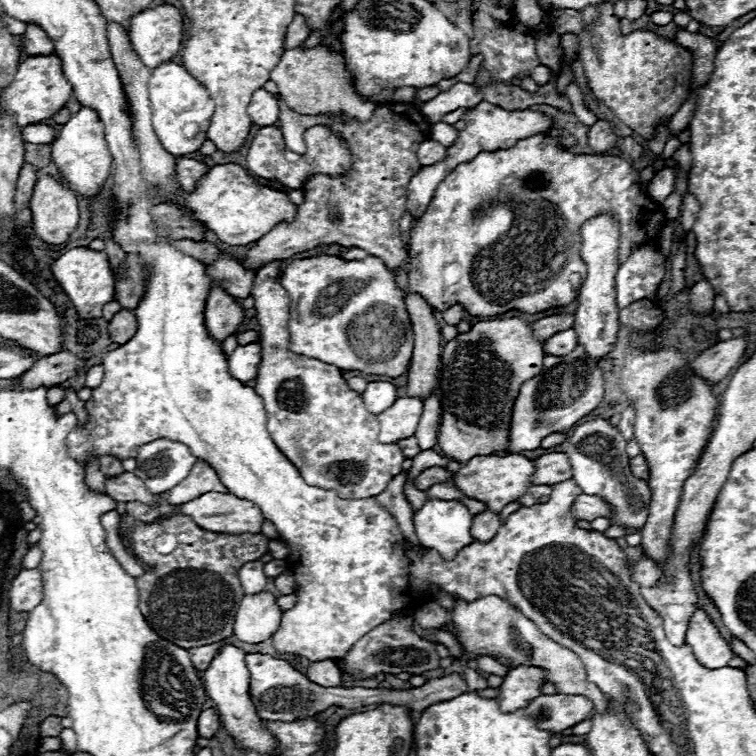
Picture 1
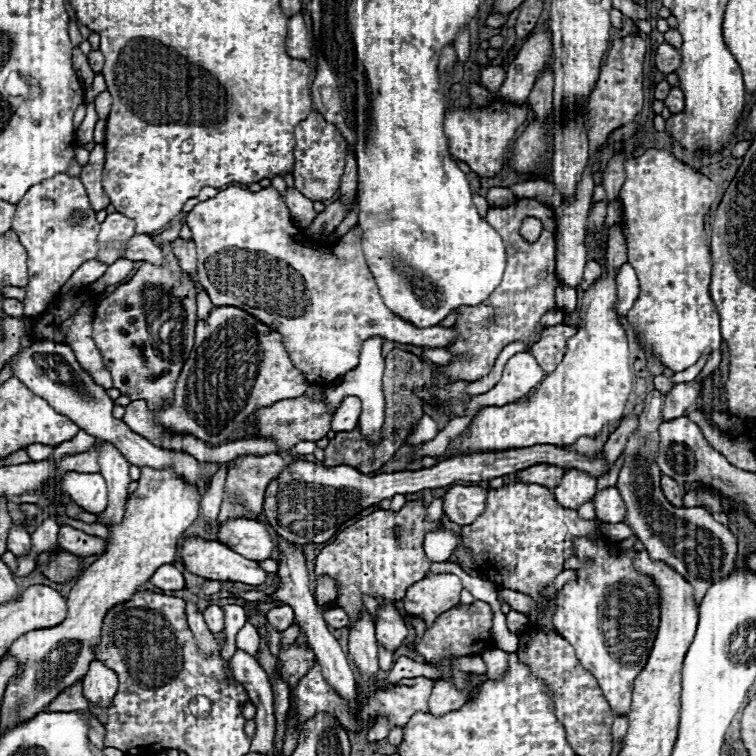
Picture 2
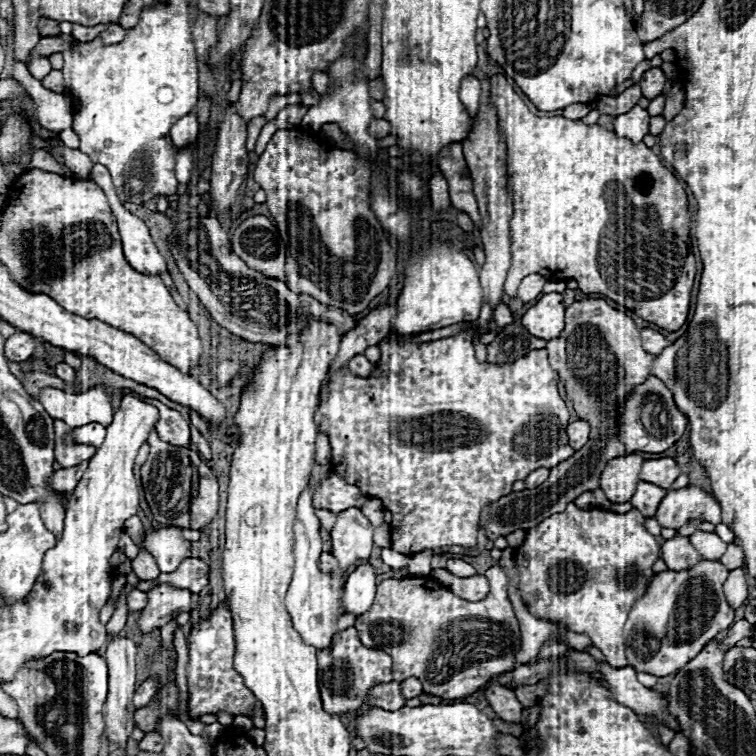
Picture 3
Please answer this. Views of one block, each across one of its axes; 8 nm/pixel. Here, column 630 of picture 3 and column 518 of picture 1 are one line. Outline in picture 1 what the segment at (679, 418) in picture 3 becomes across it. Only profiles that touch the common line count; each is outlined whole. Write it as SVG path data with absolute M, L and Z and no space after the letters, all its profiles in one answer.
M576 346L566 356L546 356L544 370L520 386L510 420L508 452L536 450L540 442L552 432L566 432L580 418L590 414L604 396L604 380L598 362L594 362L582 346Z

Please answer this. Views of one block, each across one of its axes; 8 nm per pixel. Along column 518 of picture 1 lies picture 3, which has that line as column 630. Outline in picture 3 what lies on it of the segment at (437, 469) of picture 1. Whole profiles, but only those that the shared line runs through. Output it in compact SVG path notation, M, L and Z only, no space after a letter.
M628 454L606 464L604 472L600 474L600 488L610 502L628 502L632 498L636 484L640 482L638 472L642 462L644 460L638 454Z

